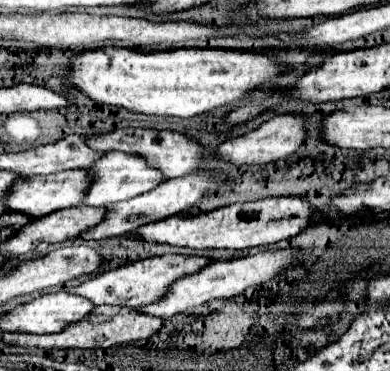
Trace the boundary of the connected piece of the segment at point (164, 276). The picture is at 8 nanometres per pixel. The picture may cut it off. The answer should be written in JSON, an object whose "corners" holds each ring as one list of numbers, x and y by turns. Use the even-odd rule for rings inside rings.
{"corners":[[162,255,162,257,148,257,136,263,128,263,110,271,104,271,78,287,70,287,70,293,86,297,94,305,118,305,118,307,140,307,160,301,166,295,166,289,180,277,198,273,208,263,206,257,186,257,186,255]]}

